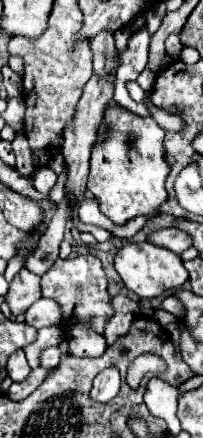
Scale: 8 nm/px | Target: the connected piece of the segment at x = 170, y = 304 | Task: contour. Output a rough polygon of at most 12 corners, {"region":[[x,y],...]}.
{"region":[[172,296],[164,298],[160,308],[178,316],[184,316],[184,308]]}

